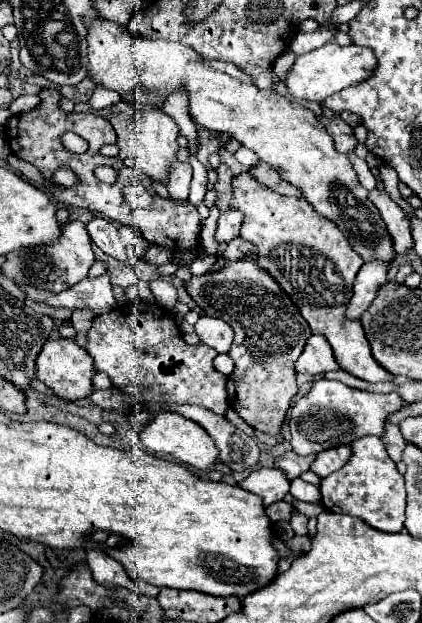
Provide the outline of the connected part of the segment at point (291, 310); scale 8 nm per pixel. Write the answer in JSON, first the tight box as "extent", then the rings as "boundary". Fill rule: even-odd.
{"extent":[185,260,311,436],"boundary":[[[251,260],[193,276],[185,282],[185,290],[207,316],[225,320],[235,332],[229,350],[229,356],[235,360],[235,370],[227,380],[229,406],[255,430],[277,436],[291,398],[297,394],[293,364],[311,336],[311,328],[299,308],[281,290],[279,282]]]}

